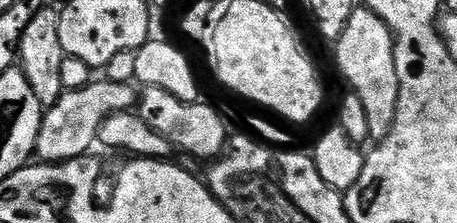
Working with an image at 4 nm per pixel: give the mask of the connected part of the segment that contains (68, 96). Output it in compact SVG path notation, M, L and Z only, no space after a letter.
M96 79L81 89L64 91L58 101L46 109L42 127L38 131L35 156L44 163L69 161L85 156L91 150L88 148L97 144L96 136L105 119L115 113L127 113L137 108L138 93L132 88L129 83Z

